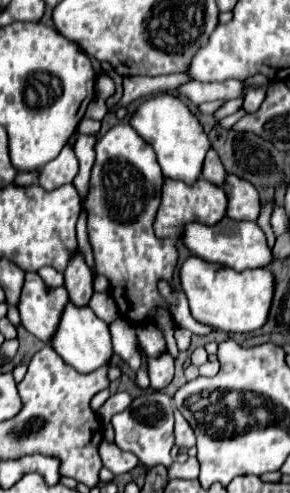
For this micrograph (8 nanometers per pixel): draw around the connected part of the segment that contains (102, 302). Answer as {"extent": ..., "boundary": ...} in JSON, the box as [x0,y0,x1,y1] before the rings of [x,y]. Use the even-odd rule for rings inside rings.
{"extent":[88,292,118,324],"boundary":[[[108,292],[94,294],[88,306],[94,310],[96,316],[100,316],[107,324],[111,324],[118,317],[116,302],[108,296]]]}

